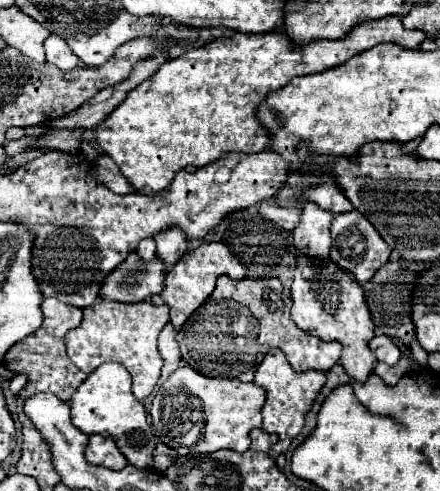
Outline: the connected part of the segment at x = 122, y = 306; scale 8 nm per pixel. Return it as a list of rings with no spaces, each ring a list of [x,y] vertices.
[[[94,303],[84,309],[80,327],[66,337],[66,349],[72,363],[84,373],[92,373],[106,361],[116,361],[132,375],[132,391],[138,401],[144,401],[158,383],[162,357],[158,353],[158,333],[168,323],[168,307],[144,303]]]

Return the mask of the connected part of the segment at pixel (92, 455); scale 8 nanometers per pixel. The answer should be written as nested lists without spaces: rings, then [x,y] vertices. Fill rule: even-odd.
[[[102,435],[90,437],[90,443],[86,447],[86,461],[92,465],[102,465],[102,467],[114,469],[114,471],[120,471],[128,465],[126,457],[120,453],[114,439],[102,437]]]

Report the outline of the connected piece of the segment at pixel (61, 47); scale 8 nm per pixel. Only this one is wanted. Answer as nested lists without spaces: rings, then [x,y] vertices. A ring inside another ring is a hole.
[[[50,35],[44,41],[44,51],[46,51],[46,61],[54,63],[56,67],[60,67],[64,71],[70,71],[78,65],[76,55],[72,55],[72,51],[68,51],[64,39],[60,39],[58,35]]]

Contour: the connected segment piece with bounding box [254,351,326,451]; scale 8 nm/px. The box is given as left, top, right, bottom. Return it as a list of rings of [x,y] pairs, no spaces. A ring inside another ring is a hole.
[[[268,351],[264,361],[256,369],[254,383],[266,389],[266,403],[262,407],[262,417],[264,417],[264,431],[276,433],[280,437],[281,448],[286,451],[286,447],[300,435],[304,423],[306,423],[306,413],[312,409],[312,403],[316,395],[320,393],[322,385],[326,383],[326,375],[322,371],[306,371],[306,373],[296,373],[292,371],[286,355],[282,351]]]

